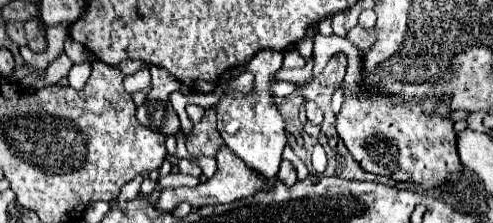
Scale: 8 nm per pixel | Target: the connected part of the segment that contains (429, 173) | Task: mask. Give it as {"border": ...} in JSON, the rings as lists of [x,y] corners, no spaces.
{"border":[[[321,33],[315,35],[311,80],[320,75],[331,57],[340,52],[347,55],[349,65],[345,75],[345,103],[337,115],[337,133],[351,151],[353,159],[365,171],[385,175],[395,181],[417,183],[423,189],[433,189],[445,183],[451,173],[463,169],[457,153],[457,133],[453,131],[453,121],[449,121],[449,95],[439,97],[439,107],[427,115],[417,103],[407,105],[401,95],[391,97],[383,93],[369,93],[363,87],[363,51],[345,37],[325,37]]]}

